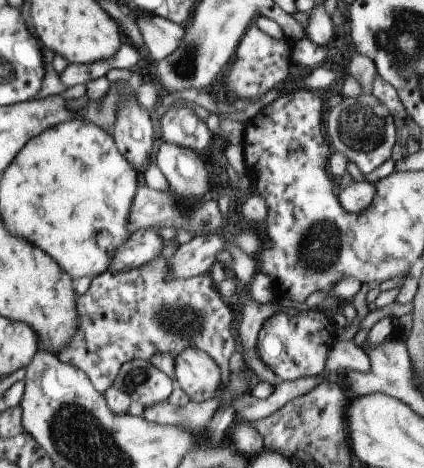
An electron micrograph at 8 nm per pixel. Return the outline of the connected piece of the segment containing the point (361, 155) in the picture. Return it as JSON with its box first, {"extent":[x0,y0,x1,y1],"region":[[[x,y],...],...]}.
{"extent":[325,93,397,175],"region":[[[362,93],[357,99],[344,97],[339,105],[335,105],[327,113],[325,129],[334,149],[353,161],[364,175],[369,175],[392,157],[392,149],[397,139],[397,128],[391,111],[372,93]]]}

